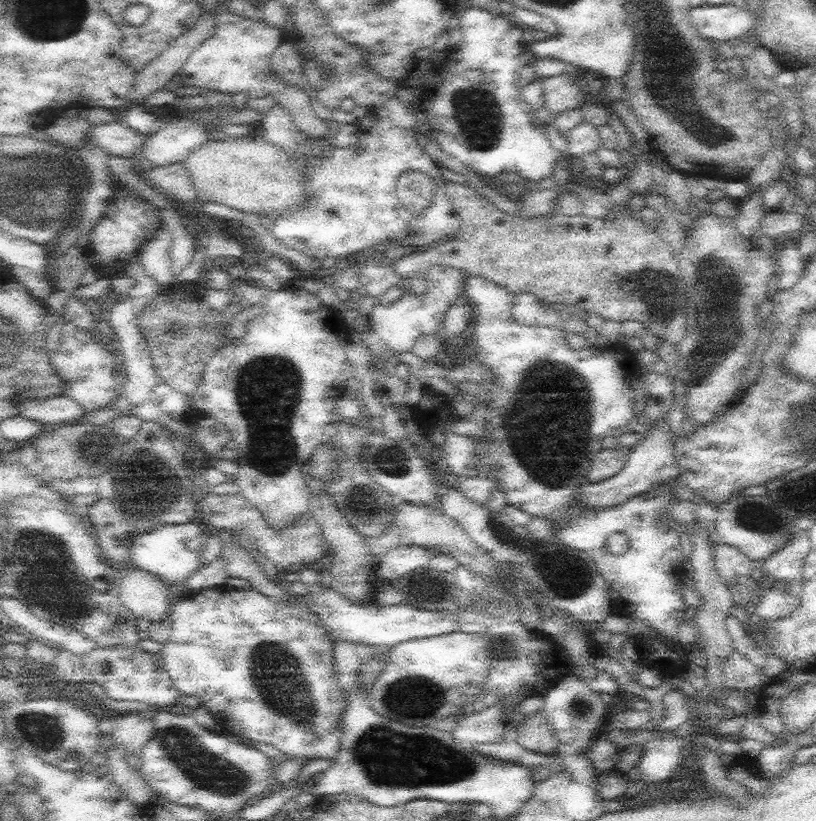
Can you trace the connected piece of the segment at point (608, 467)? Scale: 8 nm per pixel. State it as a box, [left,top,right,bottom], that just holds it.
[587,447,631,482]

